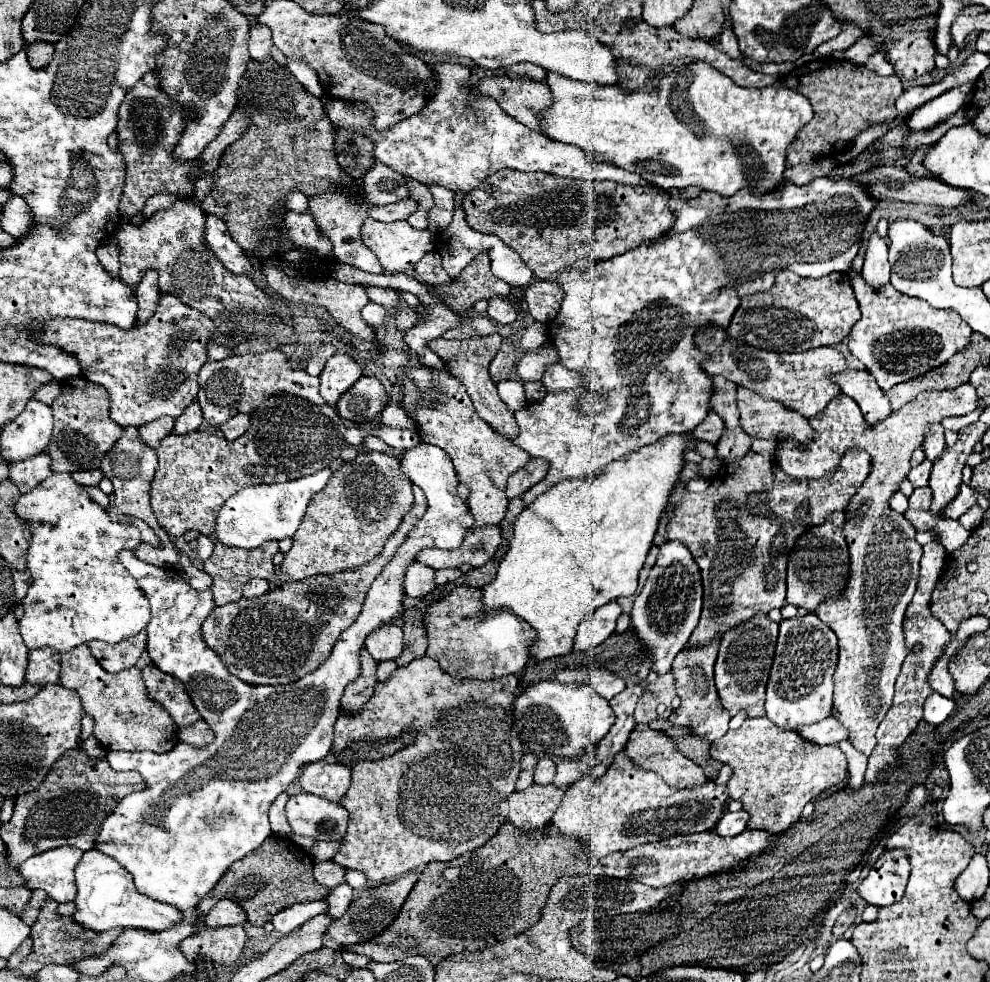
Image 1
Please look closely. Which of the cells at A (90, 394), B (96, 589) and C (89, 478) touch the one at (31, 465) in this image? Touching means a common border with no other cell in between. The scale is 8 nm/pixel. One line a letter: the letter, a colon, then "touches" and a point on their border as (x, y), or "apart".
A: touches (50, 460)
B: touches (36, 485)
C: apart

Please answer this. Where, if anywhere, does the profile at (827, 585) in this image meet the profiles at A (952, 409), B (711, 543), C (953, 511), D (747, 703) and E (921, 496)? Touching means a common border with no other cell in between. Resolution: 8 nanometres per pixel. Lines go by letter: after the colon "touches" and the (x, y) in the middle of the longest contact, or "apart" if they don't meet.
A: touches (849, 564)
B: touches (793, 546)
C: apart
D: apart
E: apart

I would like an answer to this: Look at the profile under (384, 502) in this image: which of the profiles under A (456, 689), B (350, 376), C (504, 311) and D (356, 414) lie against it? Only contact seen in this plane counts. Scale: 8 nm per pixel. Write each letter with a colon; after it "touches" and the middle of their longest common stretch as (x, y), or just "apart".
A: apart
B: apart
C: apart
D: apart

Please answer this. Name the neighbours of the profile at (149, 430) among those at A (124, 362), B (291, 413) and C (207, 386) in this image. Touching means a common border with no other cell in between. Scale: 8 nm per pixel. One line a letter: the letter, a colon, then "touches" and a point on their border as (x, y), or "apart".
A: touches (157, 418)
B: touches (162, 439)
C: apart

